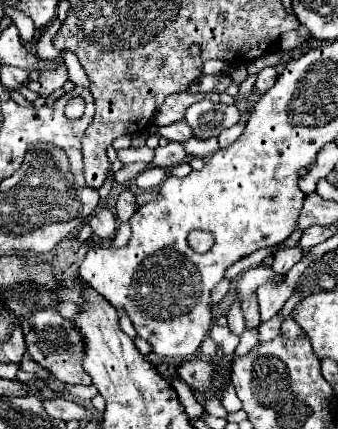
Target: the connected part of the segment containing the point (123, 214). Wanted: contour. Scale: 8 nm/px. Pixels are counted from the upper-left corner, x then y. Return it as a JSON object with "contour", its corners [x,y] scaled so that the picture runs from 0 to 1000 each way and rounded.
{"contour":[[[373,441],[373,445],[361,445],[355,455],[349,455],[349,469],[343,469],[343,510],[355,515],[355,520],[373,520],[391,501],[396,501],[396,492],[402,492],[402,473],[396,473],[396,450],[385,445],[385,441]]]}

